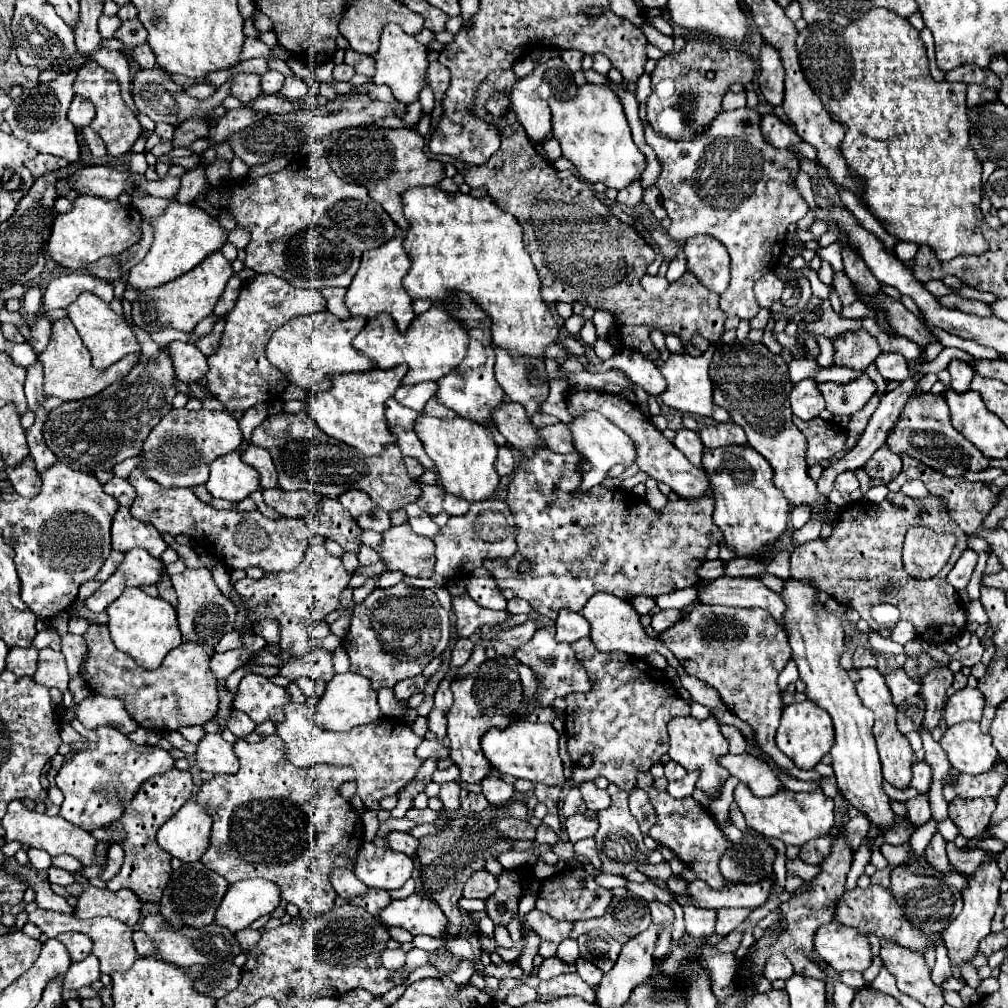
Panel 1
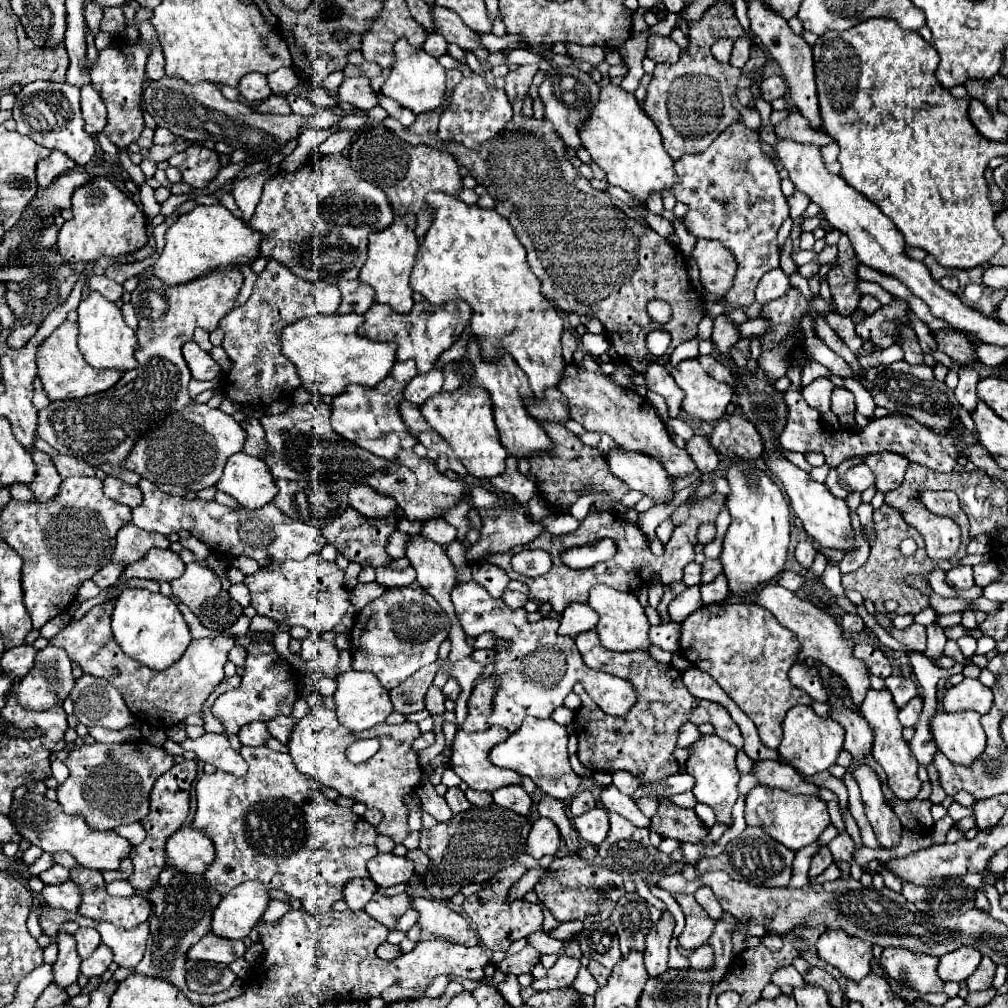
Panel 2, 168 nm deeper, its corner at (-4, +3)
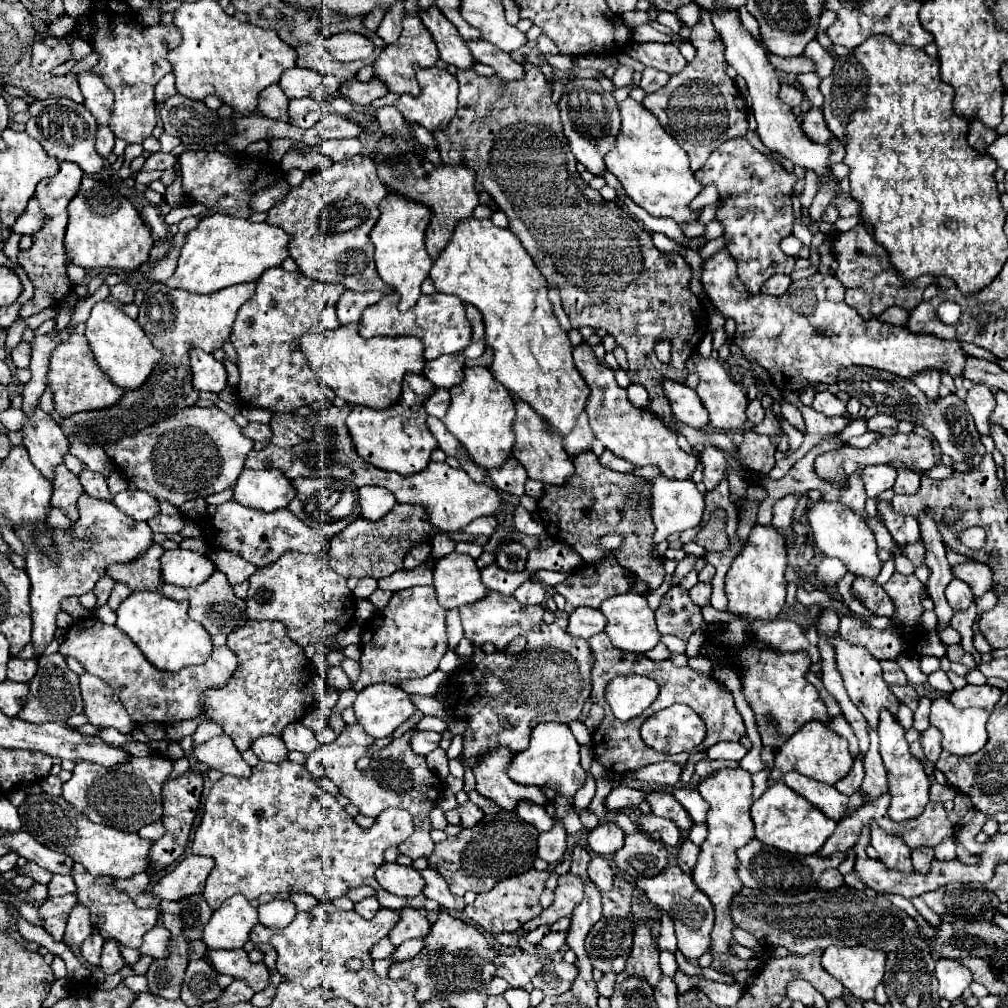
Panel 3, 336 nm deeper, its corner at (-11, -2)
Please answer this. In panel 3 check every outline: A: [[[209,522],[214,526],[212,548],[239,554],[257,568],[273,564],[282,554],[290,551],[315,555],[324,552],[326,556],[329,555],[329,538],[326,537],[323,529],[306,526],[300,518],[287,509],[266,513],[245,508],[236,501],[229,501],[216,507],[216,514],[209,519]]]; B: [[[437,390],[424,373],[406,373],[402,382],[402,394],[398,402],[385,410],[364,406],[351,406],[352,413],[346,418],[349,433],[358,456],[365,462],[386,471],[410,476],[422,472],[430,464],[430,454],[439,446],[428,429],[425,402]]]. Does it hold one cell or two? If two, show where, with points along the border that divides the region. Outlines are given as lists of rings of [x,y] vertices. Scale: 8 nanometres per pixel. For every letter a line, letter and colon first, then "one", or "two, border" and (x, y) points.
A: one
B: one

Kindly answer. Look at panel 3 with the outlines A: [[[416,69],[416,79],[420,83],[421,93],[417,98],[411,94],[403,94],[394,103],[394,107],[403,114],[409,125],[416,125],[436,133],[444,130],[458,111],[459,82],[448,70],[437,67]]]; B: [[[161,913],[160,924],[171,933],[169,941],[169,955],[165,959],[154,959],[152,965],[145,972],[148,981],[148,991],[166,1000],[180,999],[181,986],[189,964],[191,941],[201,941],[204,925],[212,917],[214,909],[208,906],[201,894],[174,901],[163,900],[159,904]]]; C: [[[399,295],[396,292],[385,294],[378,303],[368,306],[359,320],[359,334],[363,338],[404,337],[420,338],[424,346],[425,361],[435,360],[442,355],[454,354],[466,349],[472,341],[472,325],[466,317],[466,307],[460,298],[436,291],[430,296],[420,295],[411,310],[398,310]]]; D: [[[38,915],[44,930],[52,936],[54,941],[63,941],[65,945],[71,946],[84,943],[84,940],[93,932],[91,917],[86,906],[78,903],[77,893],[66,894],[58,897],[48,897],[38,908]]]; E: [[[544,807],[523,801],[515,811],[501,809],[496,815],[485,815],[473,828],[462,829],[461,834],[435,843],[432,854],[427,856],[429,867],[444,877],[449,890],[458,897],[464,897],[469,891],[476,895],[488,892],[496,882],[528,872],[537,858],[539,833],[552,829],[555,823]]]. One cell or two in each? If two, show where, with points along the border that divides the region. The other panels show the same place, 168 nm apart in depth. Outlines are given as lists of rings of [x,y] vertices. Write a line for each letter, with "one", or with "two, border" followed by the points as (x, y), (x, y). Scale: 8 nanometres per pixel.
A: one
B: one
C: one
D: two, border (77, 902), (69, 910), (62, 937), (63, 940)
E: two, border (515, 811), (516, 814), (539, 832)

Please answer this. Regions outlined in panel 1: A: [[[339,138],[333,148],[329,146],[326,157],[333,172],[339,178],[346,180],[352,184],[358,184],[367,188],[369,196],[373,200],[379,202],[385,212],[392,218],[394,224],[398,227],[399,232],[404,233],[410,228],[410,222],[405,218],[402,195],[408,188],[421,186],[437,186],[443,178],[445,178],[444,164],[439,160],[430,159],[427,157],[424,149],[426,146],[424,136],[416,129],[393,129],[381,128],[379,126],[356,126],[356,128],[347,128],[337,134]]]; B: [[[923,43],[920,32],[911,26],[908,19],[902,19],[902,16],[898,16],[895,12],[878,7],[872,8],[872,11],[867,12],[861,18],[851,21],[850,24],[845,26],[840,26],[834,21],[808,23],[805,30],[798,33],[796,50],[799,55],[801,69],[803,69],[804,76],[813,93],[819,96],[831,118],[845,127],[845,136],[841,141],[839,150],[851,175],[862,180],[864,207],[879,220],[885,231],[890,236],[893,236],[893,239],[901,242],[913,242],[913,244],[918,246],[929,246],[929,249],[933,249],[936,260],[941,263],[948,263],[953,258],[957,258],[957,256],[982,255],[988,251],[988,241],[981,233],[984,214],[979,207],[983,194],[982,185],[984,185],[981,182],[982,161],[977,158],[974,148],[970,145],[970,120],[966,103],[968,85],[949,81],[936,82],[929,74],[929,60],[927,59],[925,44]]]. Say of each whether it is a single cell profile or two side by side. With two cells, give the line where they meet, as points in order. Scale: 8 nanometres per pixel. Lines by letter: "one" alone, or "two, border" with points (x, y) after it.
A: one
B: one

